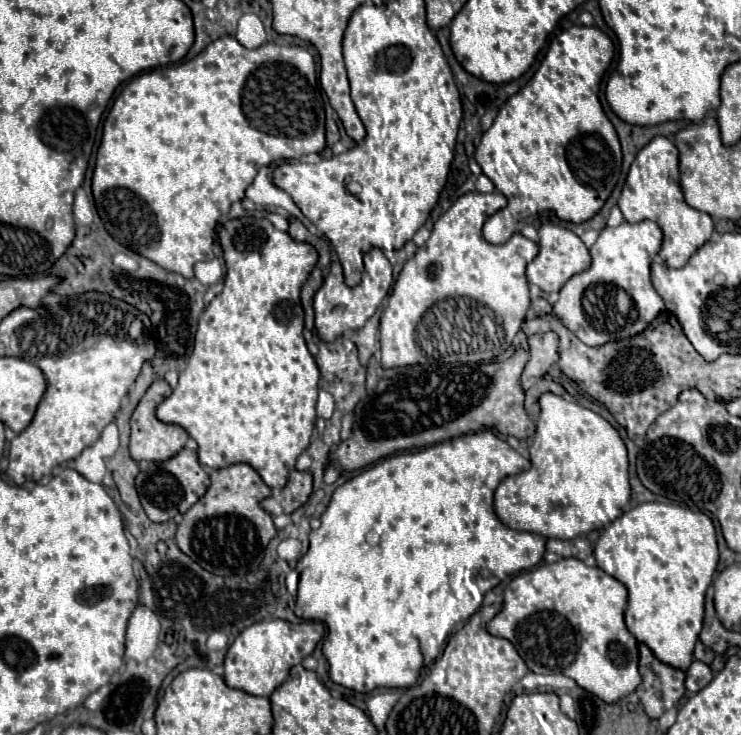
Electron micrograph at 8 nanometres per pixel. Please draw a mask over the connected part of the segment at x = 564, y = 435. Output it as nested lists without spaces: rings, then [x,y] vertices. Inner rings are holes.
[[[554,393],[540,397],[540,417],[536,421],[536,433],[530,445],[530,473],[518,473],[506,477],[494,493],[494,511],[498,519],[516,531],[530,531],[542,537],[574,539],[578,535],[602,529],[622,513],[630,503],[628,483],[628,457],[626,445],[618,431],[600,415],[579,403]]]

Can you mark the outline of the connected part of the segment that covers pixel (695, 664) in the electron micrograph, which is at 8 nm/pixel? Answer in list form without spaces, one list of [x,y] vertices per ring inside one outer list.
[[[692,661],[692,665],[686,671],[686,689],[690,693],[696,693],[698,689],[702,689],[702,685],[706,685],[706,681],[710,681],[712,671],[706,663],[702,661]]]

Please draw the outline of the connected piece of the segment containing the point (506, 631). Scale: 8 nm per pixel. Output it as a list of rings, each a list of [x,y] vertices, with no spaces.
[[[568,557],[512,577],[504,589],[502,611],[488,623],[488,631],[496,637],[508,639],[530,671],[564,673],[582,689],[594,693],[606,703],[614,703],[632,693],[642,681],[638,673],[638,641],[624,623],[626,597],[626,587],[618,579],[610,577],[600,567],[588,567],[580,559]]]

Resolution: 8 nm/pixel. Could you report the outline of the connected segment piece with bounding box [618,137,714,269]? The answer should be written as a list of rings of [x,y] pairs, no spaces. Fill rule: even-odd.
[[[654,137],[648,145],[644,145],[638,151],[636,159],[632,161],[626,183],[622,185],[622,193],[618,199],[618,207],[626,221],[638,223],[638,221],[650,219],[658,223],[658,227],[664,233],[660,257],[668,267],[676,269],[686,265],[686,261],[690,259],[690,253],[694,253],[694,249],[698,249],[702,241],[708,241],[714,231],[714,223],[710,215],[686,205],[678,177],[680,177],[680,171],[678,171],[676,145],[666,137]]]

